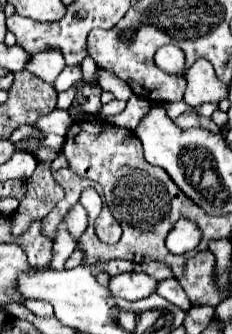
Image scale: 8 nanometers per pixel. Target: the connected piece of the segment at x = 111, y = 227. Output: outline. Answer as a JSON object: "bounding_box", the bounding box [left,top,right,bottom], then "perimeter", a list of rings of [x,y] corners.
{"bounding_box":[96,203,118,243],"perimeter":[[[103,203],[103,208],[96,219],[96,235],[102,243],[116,243],[118,239],[118,231],[116,231],[116,219],[112,217],[110,209],[106,203]]]}

